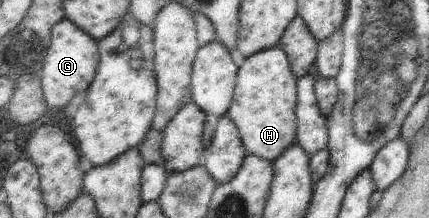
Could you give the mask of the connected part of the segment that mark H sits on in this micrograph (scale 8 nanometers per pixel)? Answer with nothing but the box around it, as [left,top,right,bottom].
[225,45,298,162]

